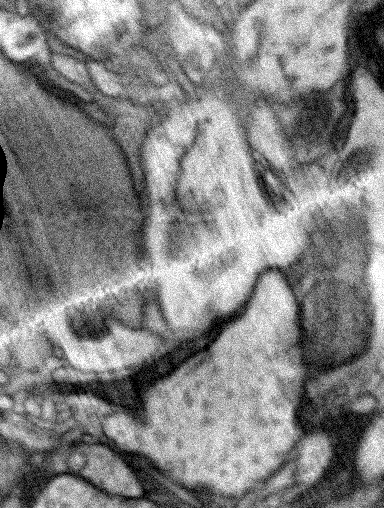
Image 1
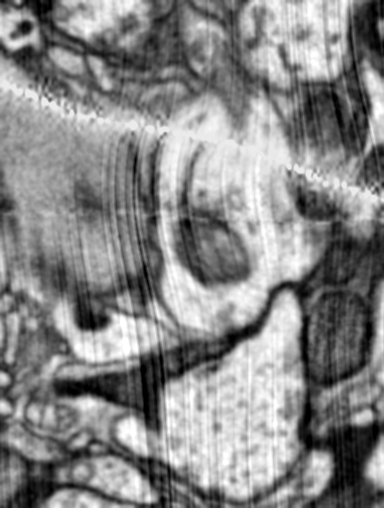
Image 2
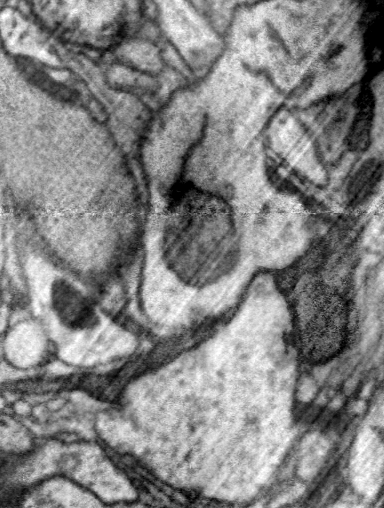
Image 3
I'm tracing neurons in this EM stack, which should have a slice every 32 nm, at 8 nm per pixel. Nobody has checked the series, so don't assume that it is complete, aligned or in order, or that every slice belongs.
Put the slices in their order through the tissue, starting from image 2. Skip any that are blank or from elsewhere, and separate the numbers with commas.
2, 1, 3

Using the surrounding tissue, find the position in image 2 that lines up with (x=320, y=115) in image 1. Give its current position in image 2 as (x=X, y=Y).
(x=329, y=110)

